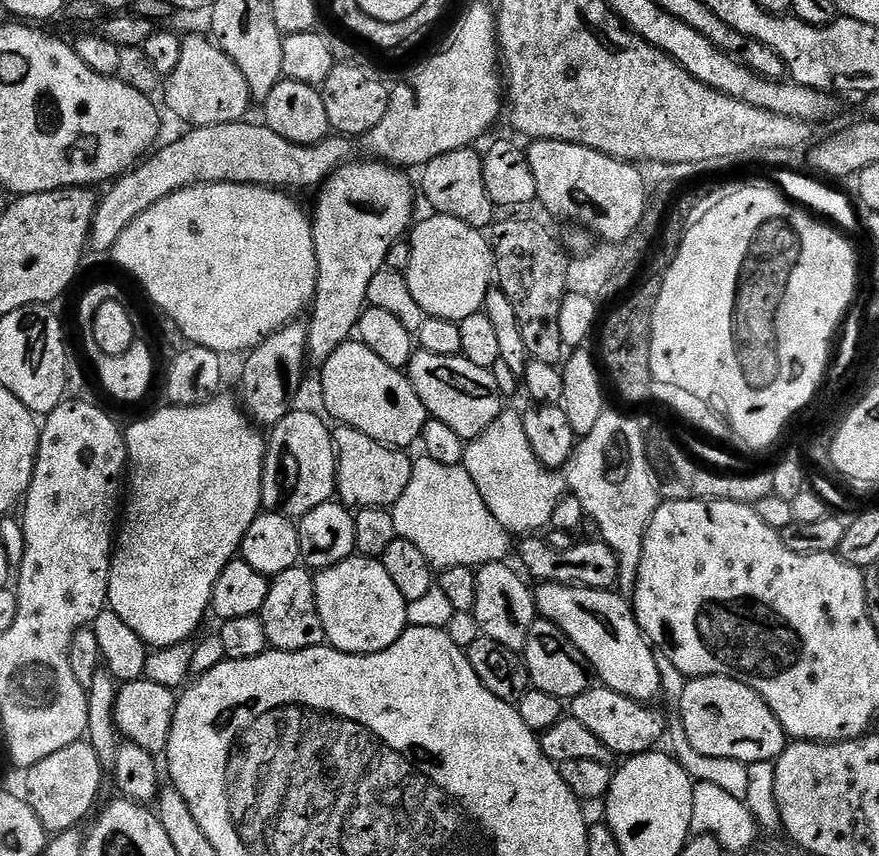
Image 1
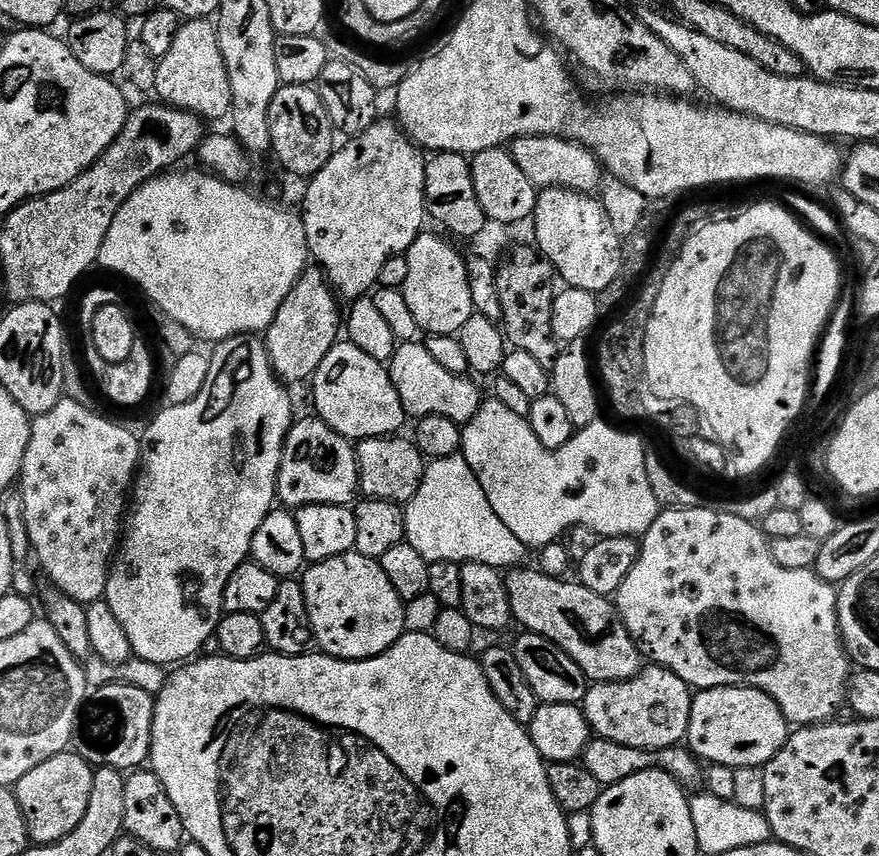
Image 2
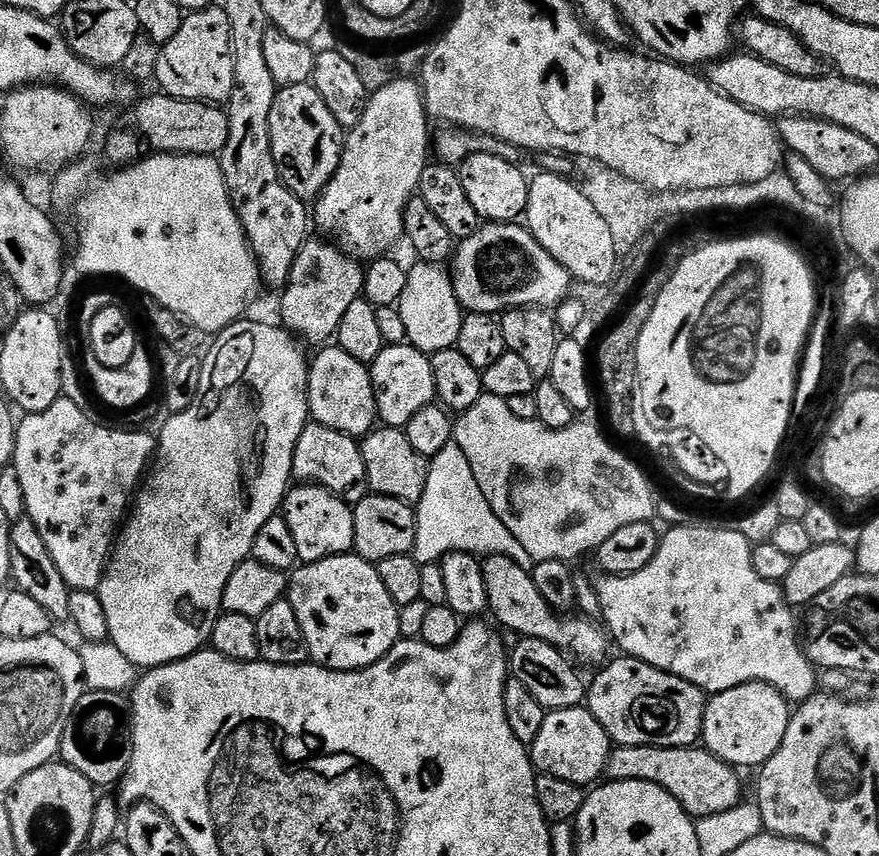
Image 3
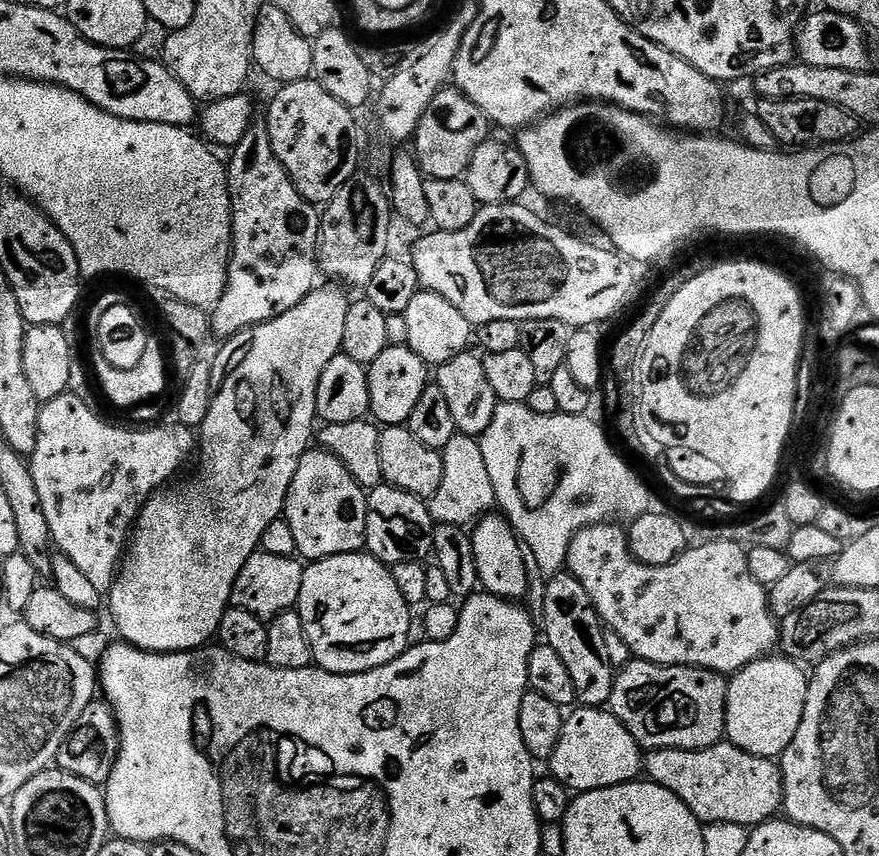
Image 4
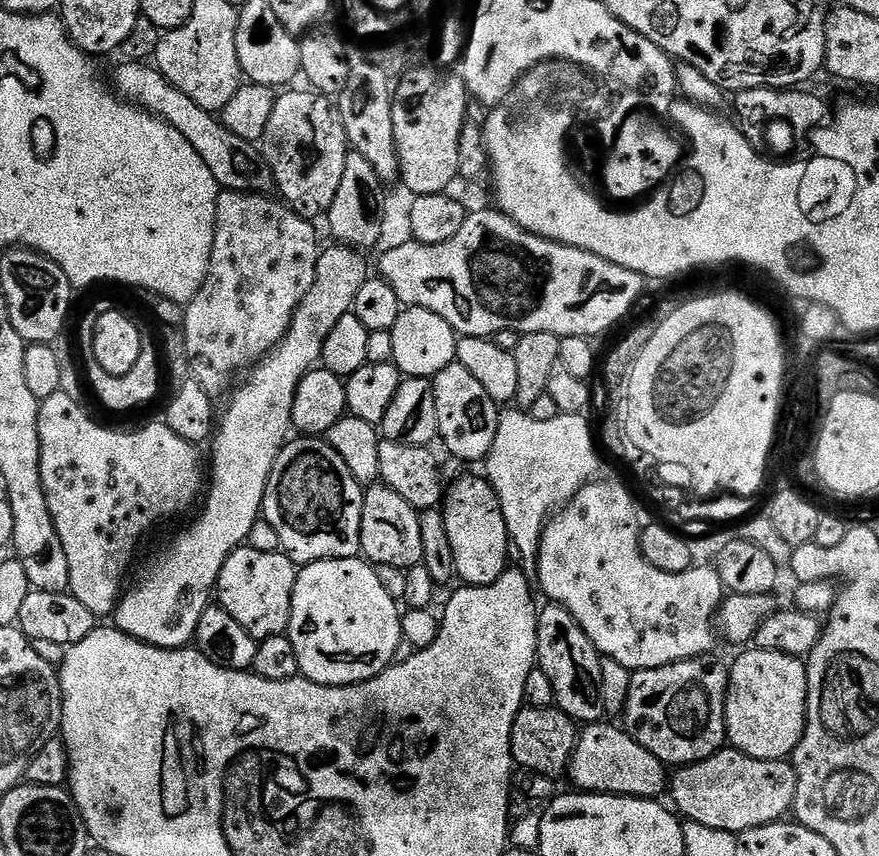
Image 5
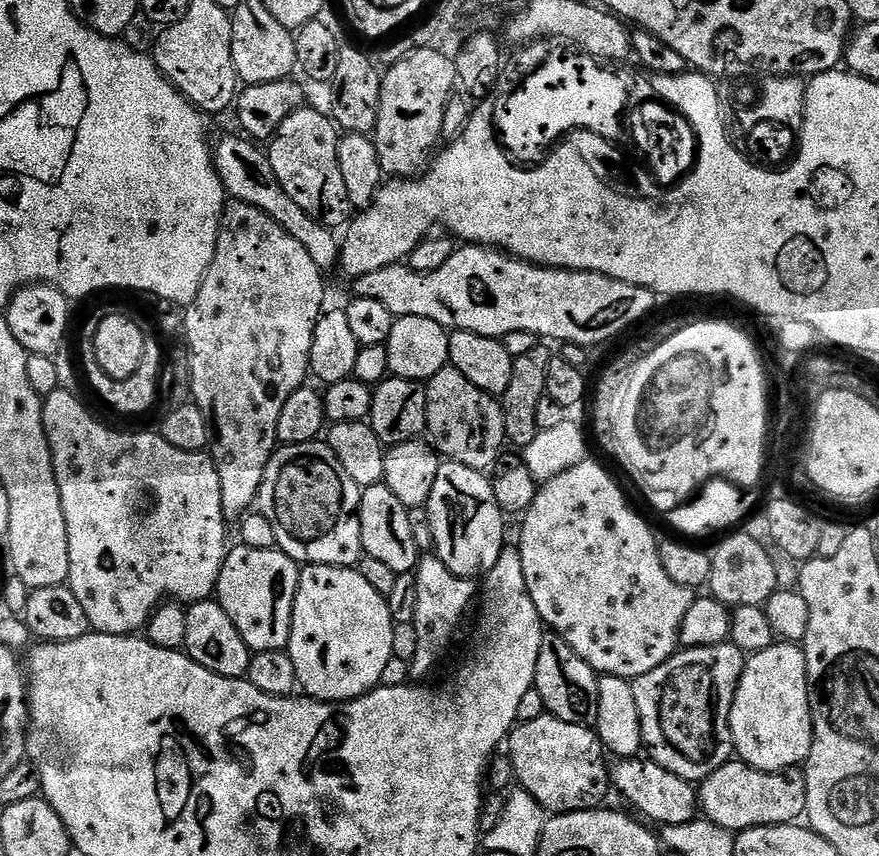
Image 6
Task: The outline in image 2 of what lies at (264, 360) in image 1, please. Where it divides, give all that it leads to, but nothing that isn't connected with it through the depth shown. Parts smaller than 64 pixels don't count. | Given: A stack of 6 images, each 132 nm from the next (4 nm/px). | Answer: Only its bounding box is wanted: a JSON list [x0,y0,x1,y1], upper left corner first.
[263,267,342,385]

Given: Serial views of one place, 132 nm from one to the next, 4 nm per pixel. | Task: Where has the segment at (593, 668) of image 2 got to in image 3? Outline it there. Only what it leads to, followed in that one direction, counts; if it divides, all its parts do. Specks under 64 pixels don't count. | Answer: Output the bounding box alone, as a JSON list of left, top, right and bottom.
[482,556,610,666]

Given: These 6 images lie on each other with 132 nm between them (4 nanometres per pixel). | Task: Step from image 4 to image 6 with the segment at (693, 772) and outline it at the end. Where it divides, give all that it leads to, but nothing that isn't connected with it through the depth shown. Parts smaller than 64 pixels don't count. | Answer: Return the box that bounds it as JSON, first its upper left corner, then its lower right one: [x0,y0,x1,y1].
[698,758,807,834]

